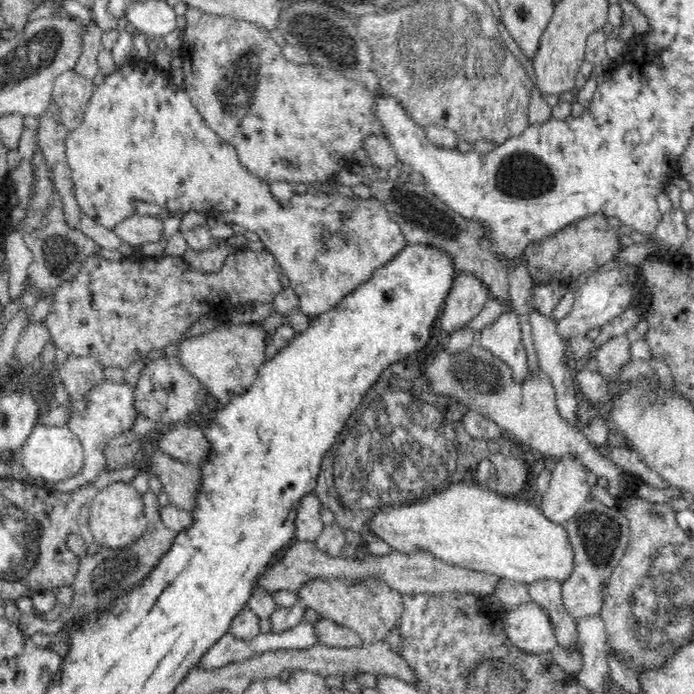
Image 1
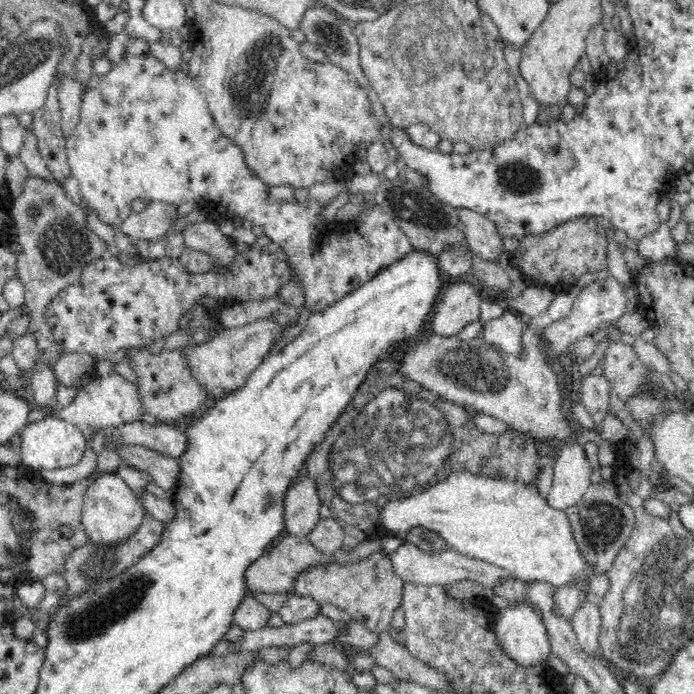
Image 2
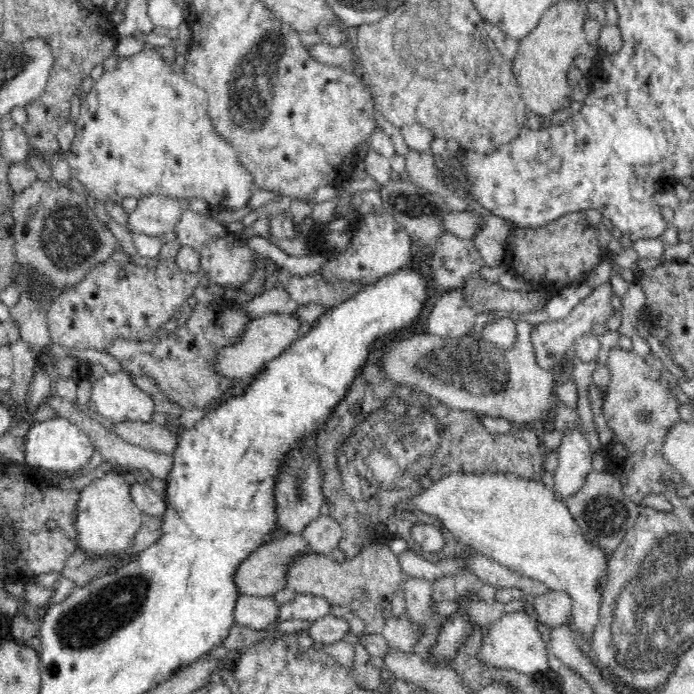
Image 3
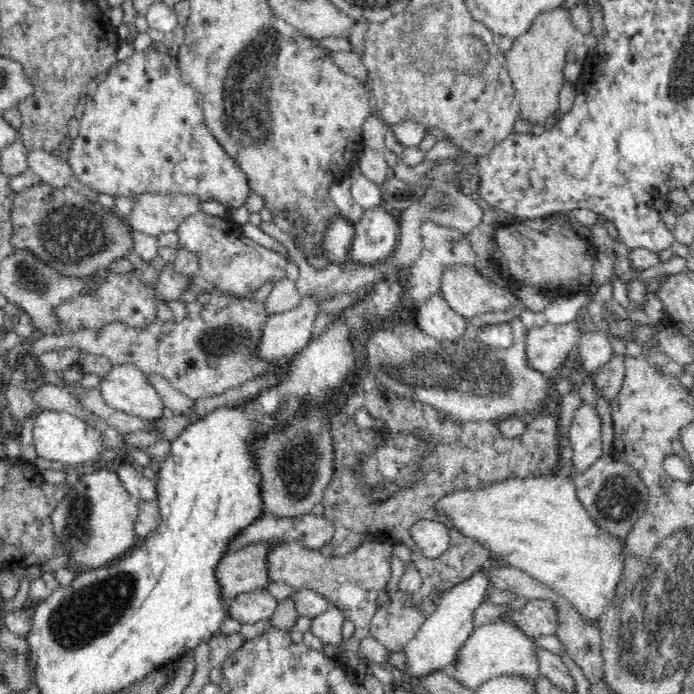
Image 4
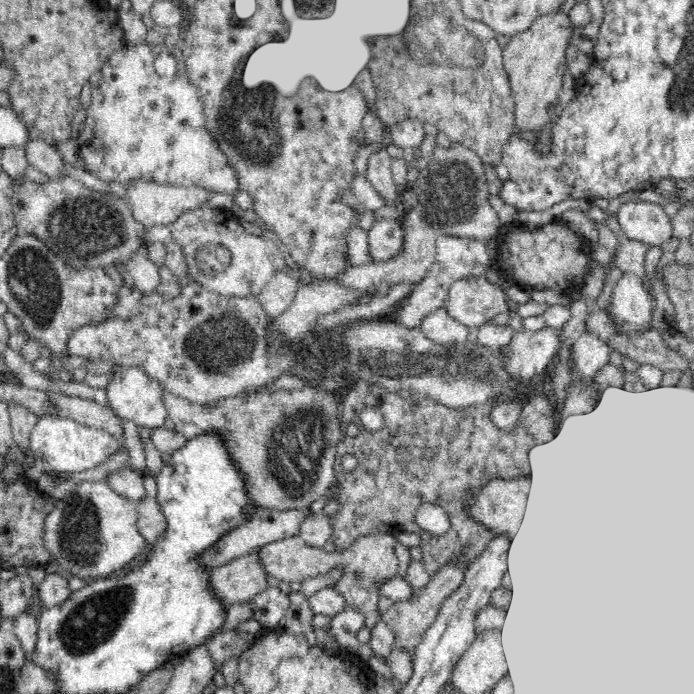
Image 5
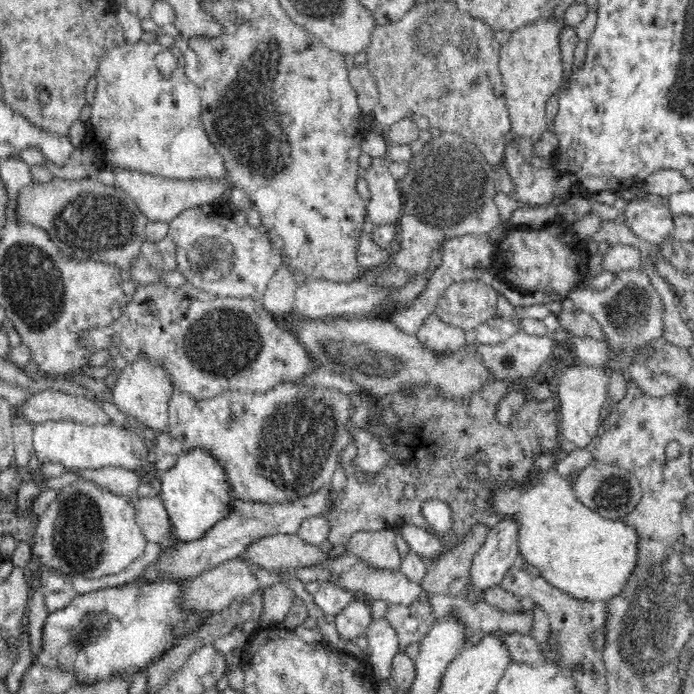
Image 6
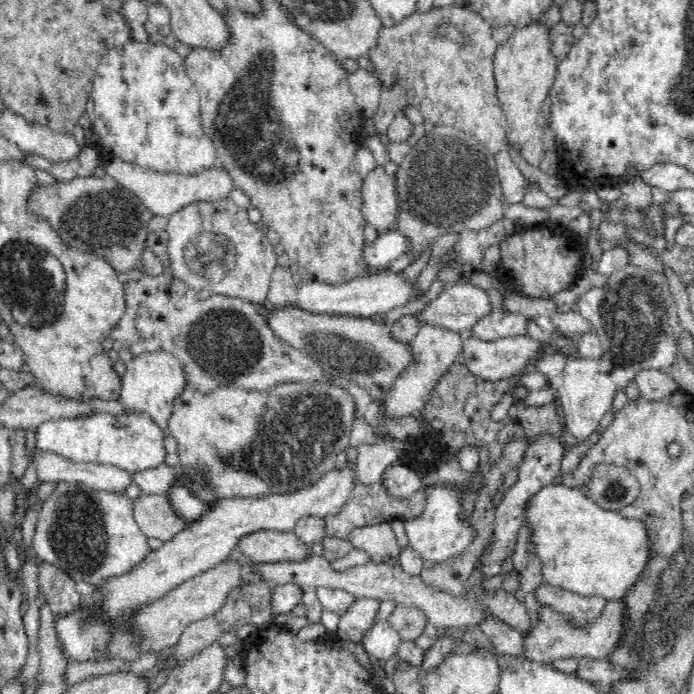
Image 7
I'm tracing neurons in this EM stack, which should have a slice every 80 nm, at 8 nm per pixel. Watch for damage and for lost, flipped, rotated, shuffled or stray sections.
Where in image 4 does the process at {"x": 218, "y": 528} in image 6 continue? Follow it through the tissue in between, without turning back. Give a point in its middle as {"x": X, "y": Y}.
{"x": 268, "y": 528}

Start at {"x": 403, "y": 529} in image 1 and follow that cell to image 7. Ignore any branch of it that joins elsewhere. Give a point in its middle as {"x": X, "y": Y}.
{"x": 593, "y": 552}

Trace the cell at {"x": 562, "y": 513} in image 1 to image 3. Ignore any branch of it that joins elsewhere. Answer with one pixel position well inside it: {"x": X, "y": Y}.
{"x": 574, "y": 462}

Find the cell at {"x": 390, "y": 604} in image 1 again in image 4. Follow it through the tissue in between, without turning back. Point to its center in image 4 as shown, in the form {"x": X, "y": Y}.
{"x": 352, "y": 583}

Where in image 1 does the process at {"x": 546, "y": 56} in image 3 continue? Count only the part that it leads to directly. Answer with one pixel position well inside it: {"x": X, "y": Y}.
{"x": 562, "y": 49}

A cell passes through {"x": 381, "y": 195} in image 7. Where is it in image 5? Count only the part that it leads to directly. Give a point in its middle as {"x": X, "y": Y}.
{"x": 379, "y": 172}

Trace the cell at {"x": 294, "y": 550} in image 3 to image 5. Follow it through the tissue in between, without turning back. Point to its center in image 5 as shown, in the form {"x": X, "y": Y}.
{"x": 236, "y": 582}

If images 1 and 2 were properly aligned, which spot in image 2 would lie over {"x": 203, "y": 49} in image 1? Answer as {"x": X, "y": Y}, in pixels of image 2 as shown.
{"x": 217, "y": 44}

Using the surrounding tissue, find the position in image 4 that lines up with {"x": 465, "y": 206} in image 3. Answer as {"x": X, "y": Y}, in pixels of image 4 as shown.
{"x": 454, "y": 198}

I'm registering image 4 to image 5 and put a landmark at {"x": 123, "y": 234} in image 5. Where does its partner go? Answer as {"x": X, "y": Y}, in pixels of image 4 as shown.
{"x": 123, "y": 237}

